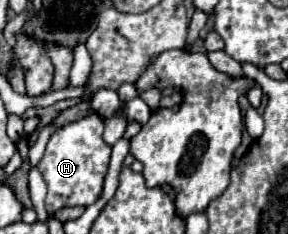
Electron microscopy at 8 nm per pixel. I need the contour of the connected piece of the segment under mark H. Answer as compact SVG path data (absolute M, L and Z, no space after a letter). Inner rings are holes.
M91 113L75 123L69 123L57 129L45 149L45 155L39 163L39 171L47 183L47 213L53 215L61 207L93 205L103 189L103 179L109 169L111 147L103 141L103 119L97 113Z

